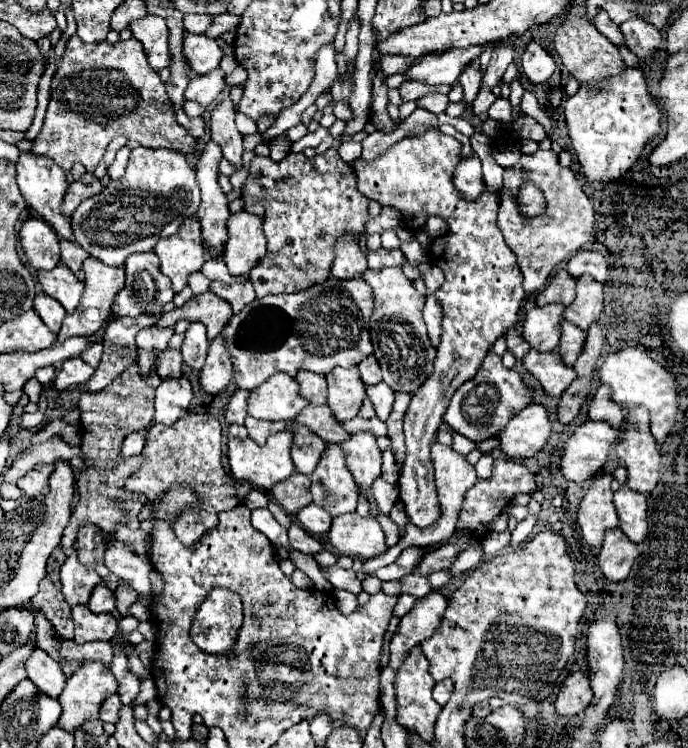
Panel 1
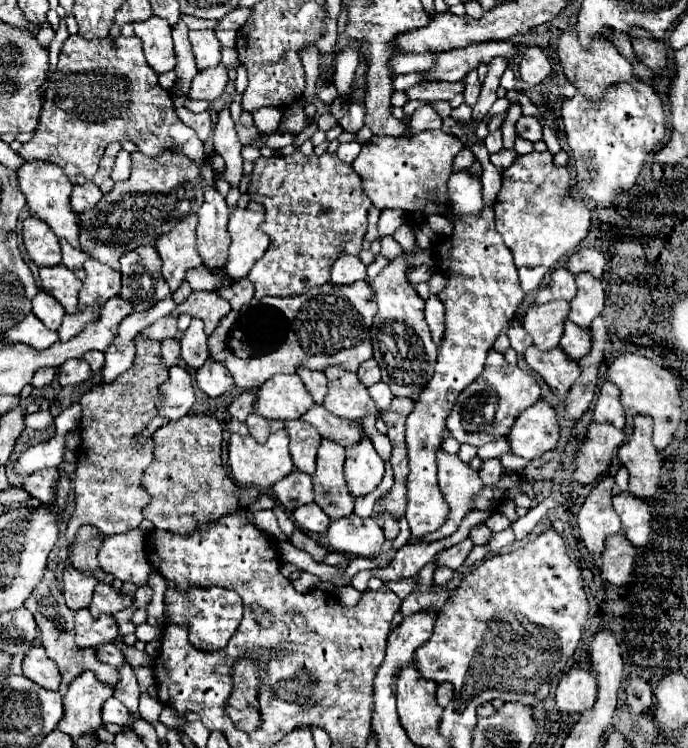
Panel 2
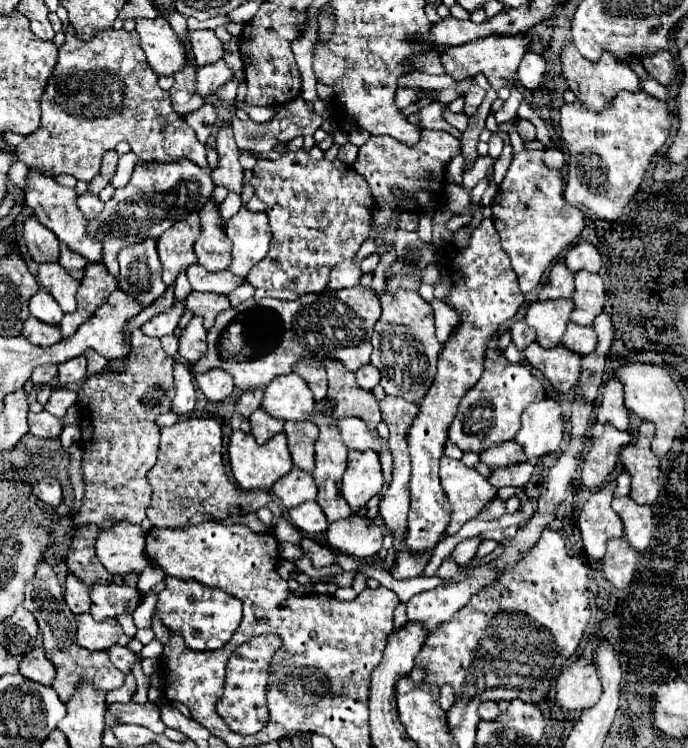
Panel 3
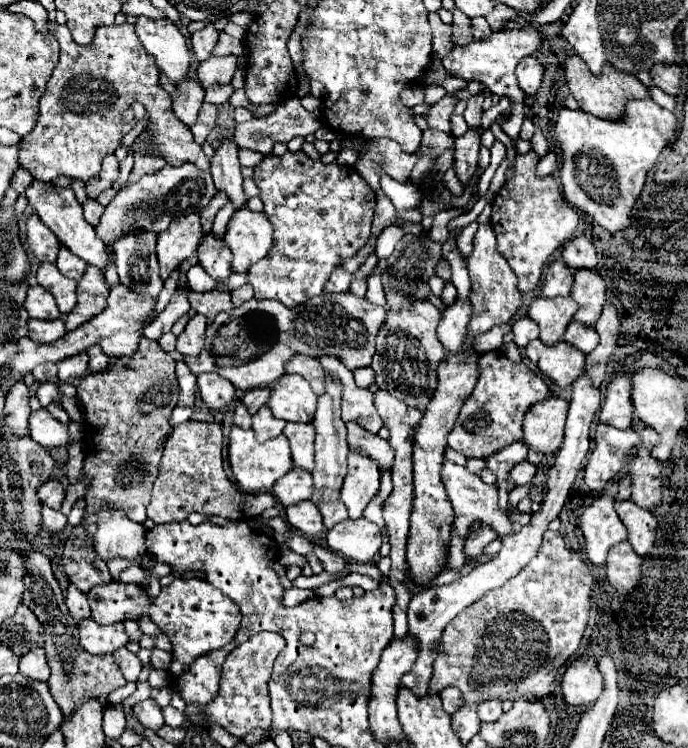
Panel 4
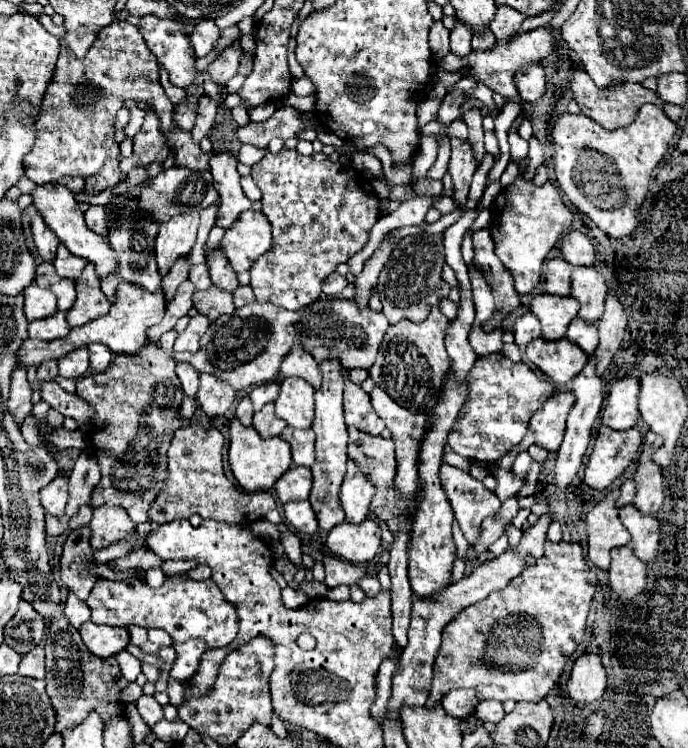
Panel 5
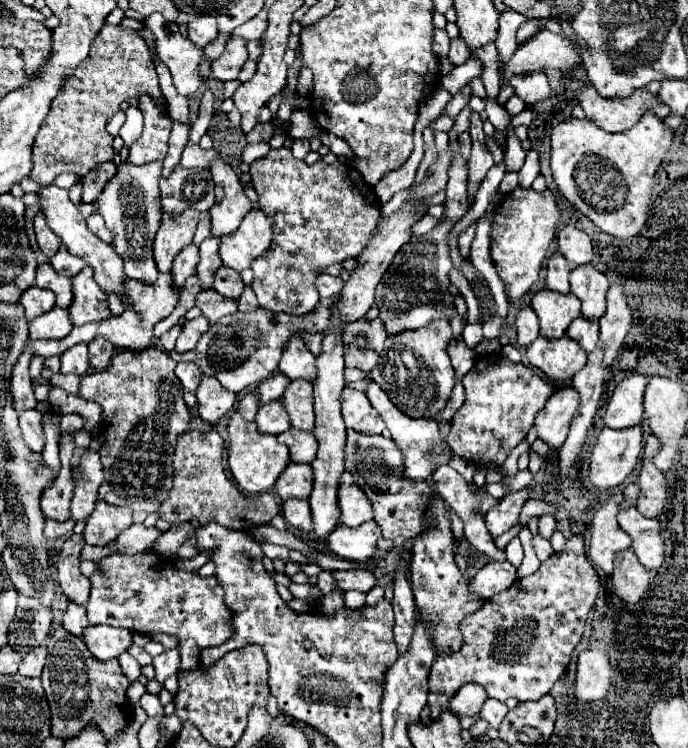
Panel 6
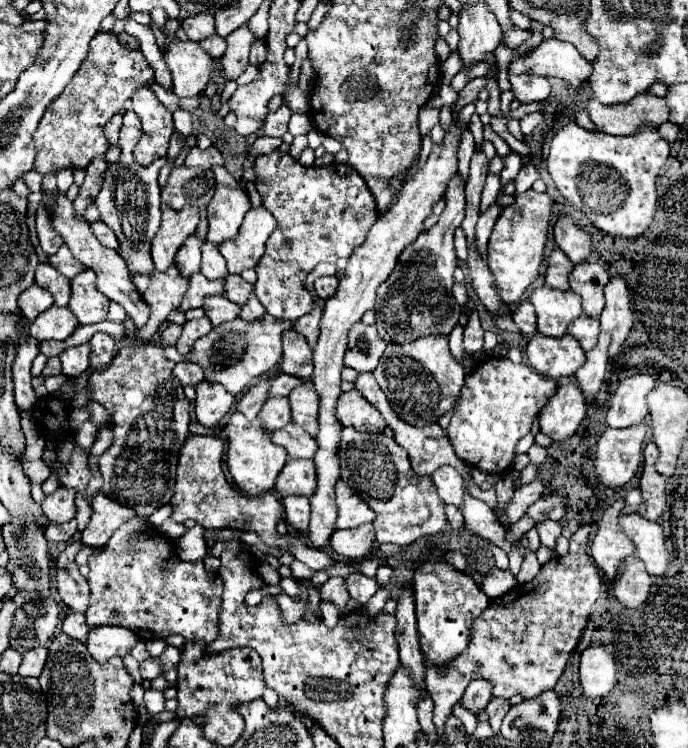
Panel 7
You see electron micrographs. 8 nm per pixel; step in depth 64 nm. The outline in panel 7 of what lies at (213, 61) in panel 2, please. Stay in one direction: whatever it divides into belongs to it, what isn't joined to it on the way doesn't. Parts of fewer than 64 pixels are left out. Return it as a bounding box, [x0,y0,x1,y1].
[182,14,214,42]

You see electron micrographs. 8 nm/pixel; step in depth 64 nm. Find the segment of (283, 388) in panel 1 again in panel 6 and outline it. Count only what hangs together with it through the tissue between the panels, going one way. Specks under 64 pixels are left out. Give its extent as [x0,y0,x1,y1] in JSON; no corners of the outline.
[282,380,314,430]

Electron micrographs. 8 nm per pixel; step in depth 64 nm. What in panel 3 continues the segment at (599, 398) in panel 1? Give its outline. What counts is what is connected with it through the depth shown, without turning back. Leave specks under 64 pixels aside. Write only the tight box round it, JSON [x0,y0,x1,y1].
[596,378,630,430]

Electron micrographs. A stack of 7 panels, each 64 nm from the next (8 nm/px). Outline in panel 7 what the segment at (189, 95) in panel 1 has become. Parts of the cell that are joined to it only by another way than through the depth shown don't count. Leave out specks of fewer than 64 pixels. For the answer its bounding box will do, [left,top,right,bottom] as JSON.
[218,24,254,80]

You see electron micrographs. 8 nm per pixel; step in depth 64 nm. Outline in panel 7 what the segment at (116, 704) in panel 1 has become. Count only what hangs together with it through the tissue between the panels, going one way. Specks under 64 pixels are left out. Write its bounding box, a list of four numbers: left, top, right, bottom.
[144,690,166,714]

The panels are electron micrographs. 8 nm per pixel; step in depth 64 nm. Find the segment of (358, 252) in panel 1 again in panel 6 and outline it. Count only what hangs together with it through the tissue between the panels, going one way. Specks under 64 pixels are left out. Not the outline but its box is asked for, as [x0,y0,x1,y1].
[316,274,342,298]

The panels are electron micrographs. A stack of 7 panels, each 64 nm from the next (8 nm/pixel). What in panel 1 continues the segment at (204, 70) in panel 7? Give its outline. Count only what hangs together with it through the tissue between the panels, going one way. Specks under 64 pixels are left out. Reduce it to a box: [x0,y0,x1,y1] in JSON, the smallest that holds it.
[130,14,170,72]

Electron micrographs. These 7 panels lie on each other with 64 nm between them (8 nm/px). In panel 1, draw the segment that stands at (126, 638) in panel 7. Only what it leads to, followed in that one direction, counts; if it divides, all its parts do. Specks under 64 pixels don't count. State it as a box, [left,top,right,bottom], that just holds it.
[72,606,118,644]

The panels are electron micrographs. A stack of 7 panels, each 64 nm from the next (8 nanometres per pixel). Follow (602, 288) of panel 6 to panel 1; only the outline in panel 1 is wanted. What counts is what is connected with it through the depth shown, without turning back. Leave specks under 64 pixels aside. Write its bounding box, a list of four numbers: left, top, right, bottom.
[564,274,602,330]

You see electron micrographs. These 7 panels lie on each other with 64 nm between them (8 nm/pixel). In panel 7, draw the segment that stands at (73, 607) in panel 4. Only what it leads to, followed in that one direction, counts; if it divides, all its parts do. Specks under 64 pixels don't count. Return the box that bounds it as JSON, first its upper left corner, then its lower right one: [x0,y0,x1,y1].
[62,614,90,642]

